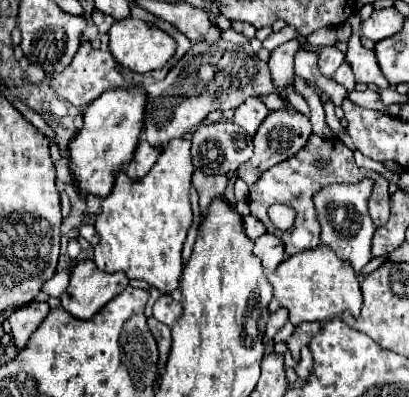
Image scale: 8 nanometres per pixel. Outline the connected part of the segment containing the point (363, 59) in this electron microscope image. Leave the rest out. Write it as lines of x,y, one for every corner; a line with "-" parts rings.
354,31
352,37
348,39
348,51
346,51
346,61
350,63
352,71
354,71
354,77
358,83
374,83
378,85
380,89
386,89
390,87
390,83
386,81
386,77
382,75
378,63
376,63
376,57
374,57
374,51
368,51
362,47
360,43
360,35

